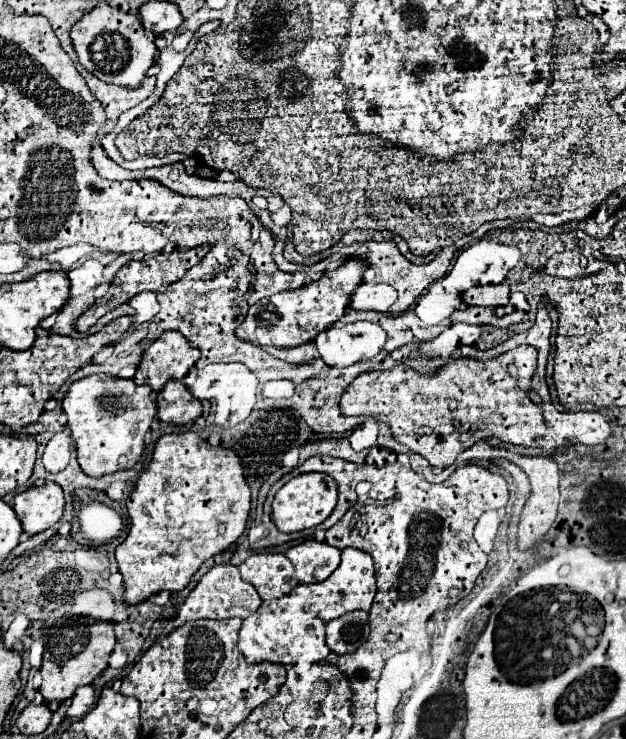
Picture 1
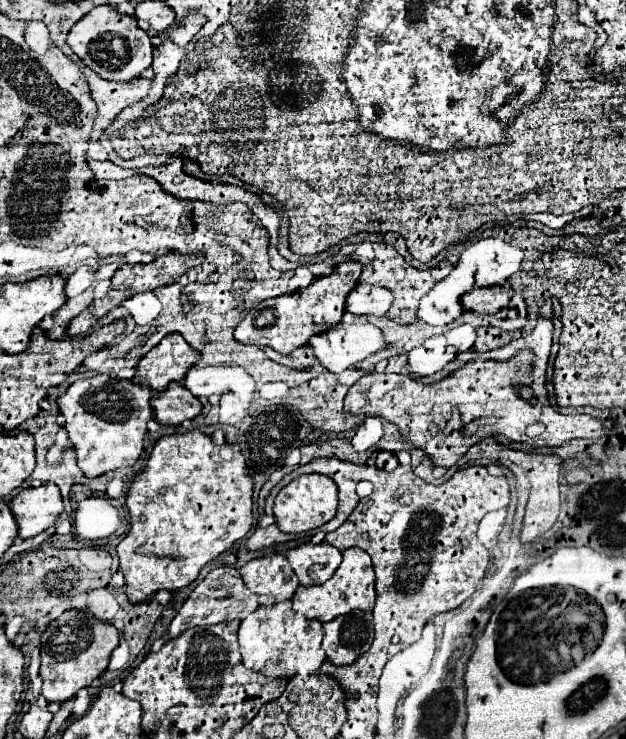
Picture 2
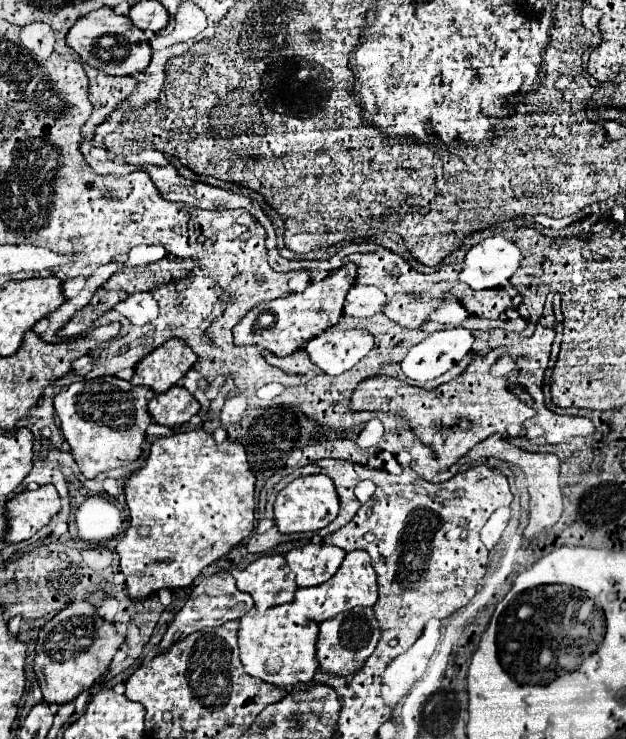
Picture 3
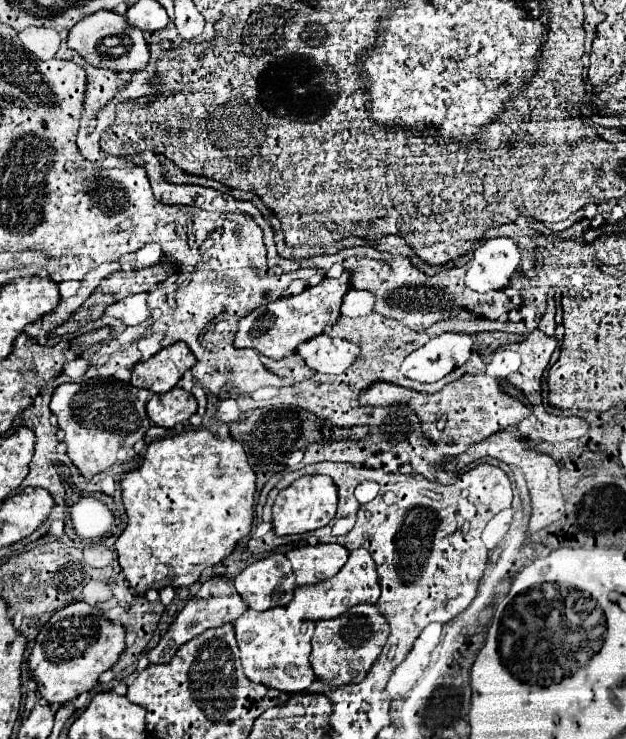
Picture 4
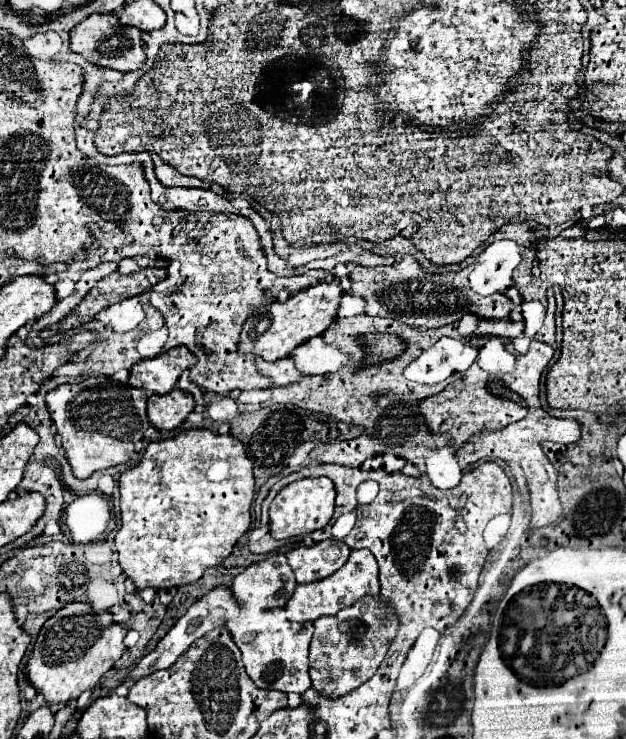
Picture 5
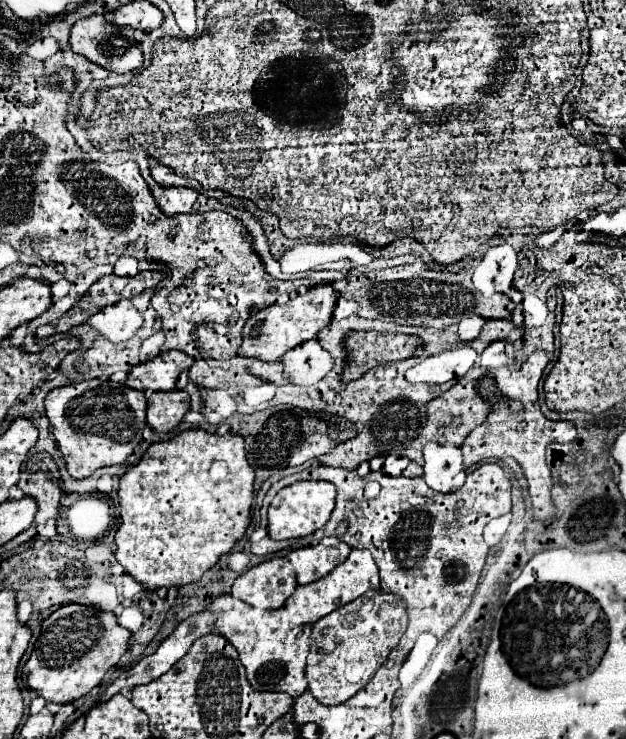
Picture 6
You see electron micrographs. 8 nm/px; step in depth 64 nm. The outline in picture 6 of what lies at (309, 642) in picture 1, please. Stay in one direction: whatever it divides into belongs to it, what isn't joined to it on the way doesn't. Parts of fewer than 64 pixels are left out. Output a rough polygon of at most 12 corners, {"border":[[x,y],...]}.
{"border":[[230,594],[214,632],[252,688],[300,696],[312,626]]}

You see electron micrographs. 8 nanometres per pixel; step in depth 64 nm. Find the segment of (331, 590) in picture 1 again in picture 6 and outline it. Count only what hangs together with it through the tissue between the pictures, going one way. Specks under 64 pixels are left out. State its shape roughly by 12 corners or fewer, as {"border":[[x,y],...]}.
{"border":[[352,550],[328,576],[298,586],[284,610],[314,624],[368,590],[378,566]]}

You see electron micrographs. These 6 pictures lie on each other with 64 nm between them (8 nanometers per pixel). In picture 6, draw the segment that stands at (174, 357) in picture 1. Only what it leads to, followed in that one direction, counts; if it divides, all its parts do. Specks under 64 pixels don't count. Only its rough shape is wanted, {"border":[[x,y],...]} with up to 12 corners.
{"border":[[160,352],[134,366],[126,384],[136,390],[174,390],[194,358]]}

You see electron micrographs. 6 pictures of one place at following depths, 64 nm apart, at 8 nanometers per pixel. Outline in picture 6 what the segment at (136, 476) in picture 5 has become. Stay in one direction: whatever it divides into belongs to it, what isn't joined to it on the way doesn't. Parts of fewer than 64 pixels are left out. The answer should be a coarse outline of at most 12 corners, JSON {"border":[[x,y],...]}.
{"border":[[184,430],[120,476],[116,560],[200,580],[250,524],[244,438]]}

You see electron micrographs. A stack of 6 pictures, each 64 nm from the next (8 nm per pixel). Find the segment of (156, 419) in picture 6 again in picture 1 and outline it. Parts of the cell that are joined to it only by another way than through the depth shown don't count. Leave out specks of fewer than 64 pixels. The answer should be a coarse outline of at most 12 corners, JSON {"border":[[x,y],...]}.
{"border":[[166,382],[156,396],[158,418],[190,424],[202,404],[182,382]]}

